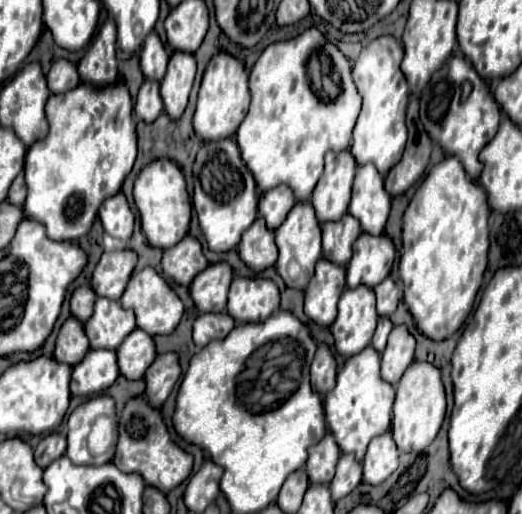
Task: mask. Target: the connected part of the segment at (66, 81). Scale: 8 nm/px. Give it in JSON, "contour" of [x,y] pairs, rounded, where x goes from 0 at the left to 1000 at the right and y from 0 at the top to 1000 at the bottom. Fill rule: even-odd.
{"contour":[[[109,117],[102,121],[94,144],[90,144],[90,163],[98,183],[121,183],[128,175],[140,175],[151,167],[151,148],[148,132],[128,121],[128,117]]]}

